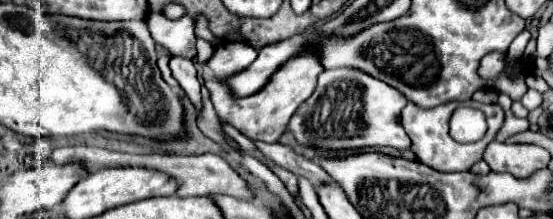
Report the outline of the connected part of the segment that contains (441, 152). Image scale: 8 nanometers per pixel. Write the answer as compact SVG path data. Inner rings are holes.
M466 100L466 102L446 102L434 108L420 108L414 102L408 102L402 110L402 126L408 134L408 138L412 140L410 150L416 154L416 158L440 172L462 172L462 170L470 170L472 164L476 164L478 160L482 160L484 148L494 140L496 132L500 130L504 122L504 110L498 104L482 104L482 102L474 102L474 100ZM458 106L472 106L472 108L480 108L486 114L488 120L488 132L482 140L478 140L476 144L460 144L456 142L450 134L448 134L448 118L452 116L452 110L456 110Z

